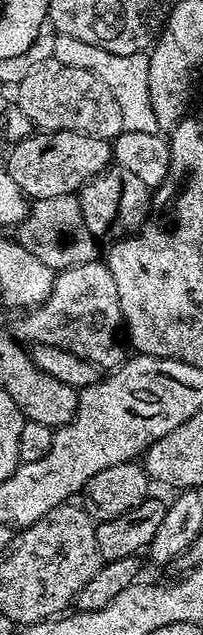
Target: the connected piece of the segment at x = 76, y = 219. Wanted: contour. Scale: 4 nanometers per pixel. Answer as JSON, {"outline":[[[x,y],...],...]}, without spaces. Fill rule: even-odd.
{"outline":[[[78,195],[58,196],[34,201],[30,205],[27,217],[17,226],[17,239],[33,258],[45,262],[52,270],[62,270],[81,266],[85,262],[98,259],[98,239],[91,234],[86,225]]]}

